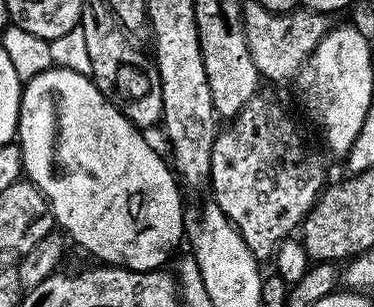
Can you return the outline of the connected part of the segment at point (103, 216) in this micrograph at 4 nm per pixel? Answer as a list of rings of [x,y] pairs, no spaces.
[[[53,65],[51,68],[43,70],[38,76],[29,78],[23,83],[20,100],[20,125],[18,127],[18,145],[22,159],[22,170],[27,181],[38,187],[44,193],[44,197],[48,199],[48,203],[52,205],[55,225],[71,241],[73,238],[82,249],[89,250],[101,263],[118,266],[125,270],[160,270],[163,267],[163,262],[168,258],[168,253],[179,244],[180,237],[183,234],[185,237],[184,206],[180,203],[181,187],[178,185],[178,179],[171,165],[165,159],[163,162],[156,155],[155,148],[140,134],[143,133],[132,125],[130,119],[122,116],[122,112],[114,104],[110,104],[106,100],[106,96],[102,96],[102,92],[96,87],[89,75],[79,74],[66,67]]]

